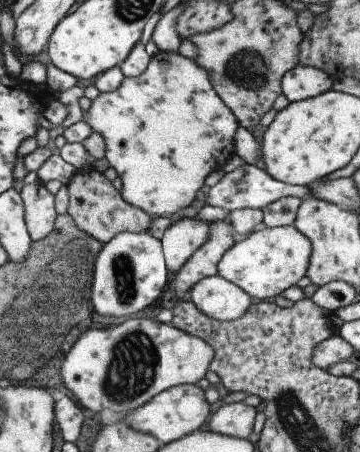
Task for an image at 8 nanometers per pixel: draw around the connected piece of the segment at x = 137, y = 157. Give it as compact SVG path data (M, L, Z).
M158 52L150 57L147 70L135 78L124 77L112 92L99 93L88 111L81 115L83 122L104 140L105 158L121 181L120 197L148 216L169 218L186 208L206 176L234 156L233 137L239 126L235 117L214 93L207 73L178 52Z

